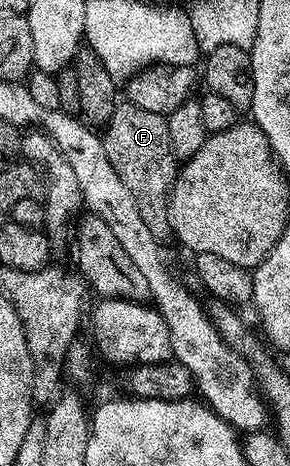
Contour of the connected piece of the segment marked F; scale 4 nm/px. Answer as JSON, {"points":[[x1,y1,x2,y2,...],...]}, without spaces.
{"points":[[127,103,117,104,114,115,102,133,106,155,118,171,122,183,134,195,138,211,146,227,157,239,169,236,168,227,168,192,178,172,178,158,170,147,170,127,167,116,154,111,142,111,142,107]]}

